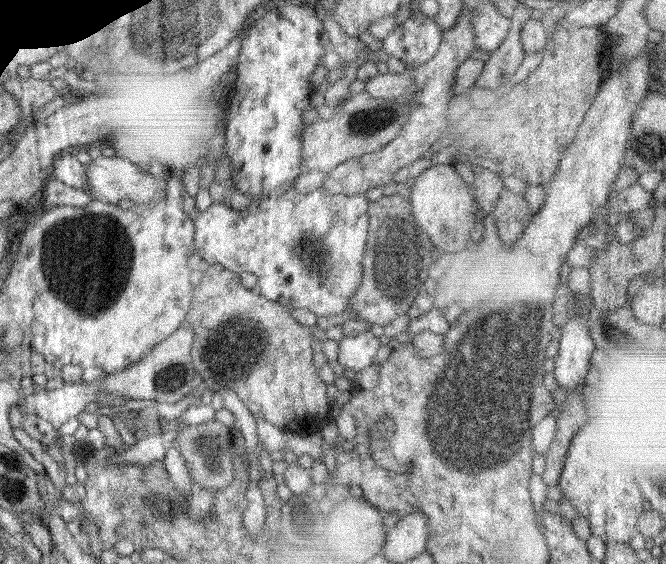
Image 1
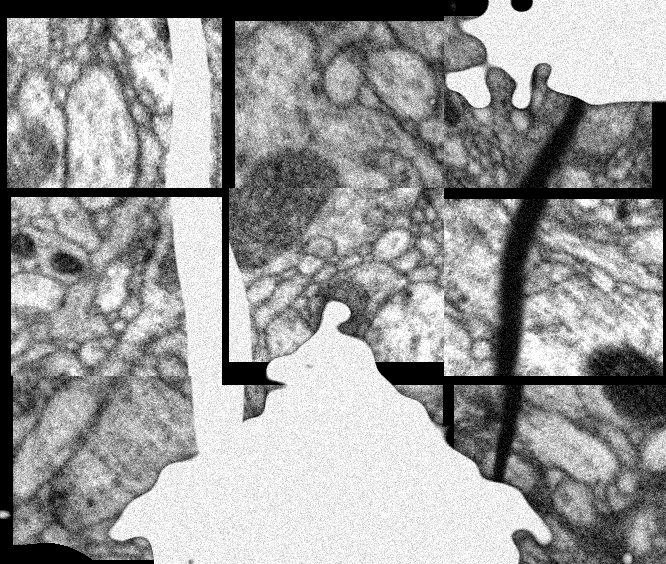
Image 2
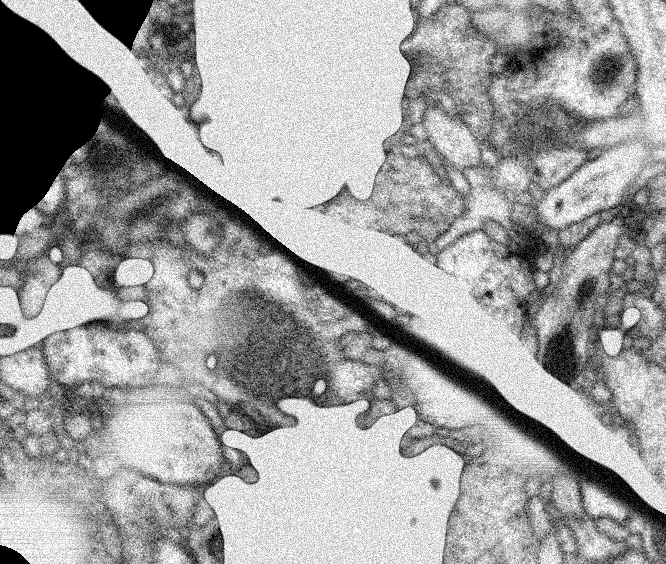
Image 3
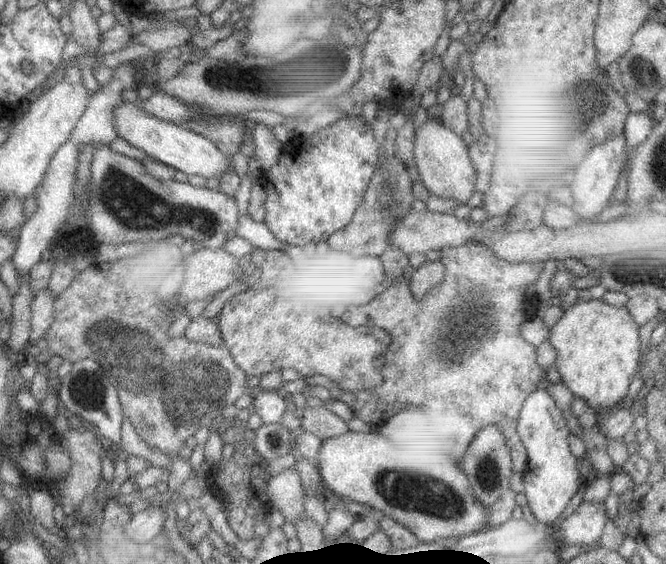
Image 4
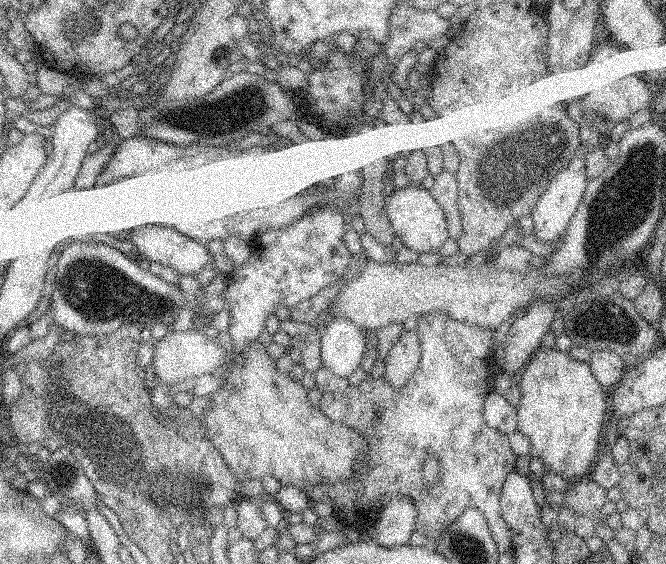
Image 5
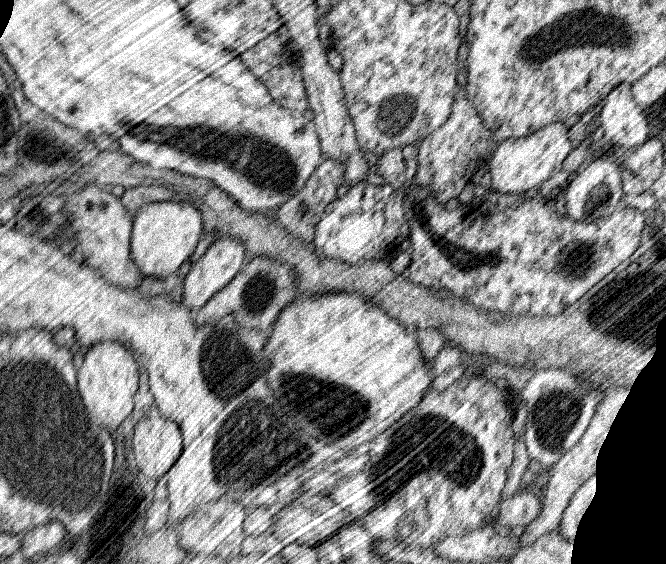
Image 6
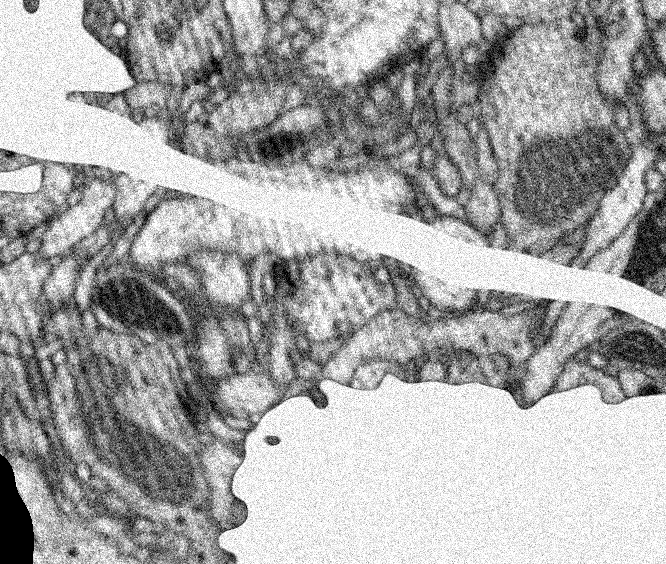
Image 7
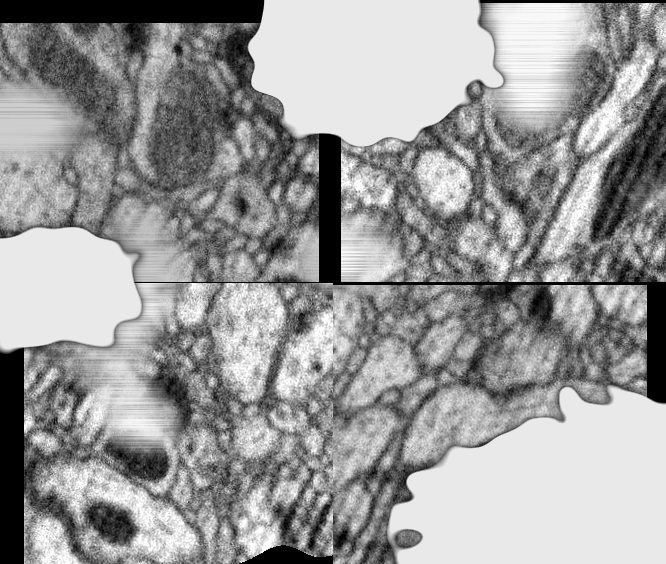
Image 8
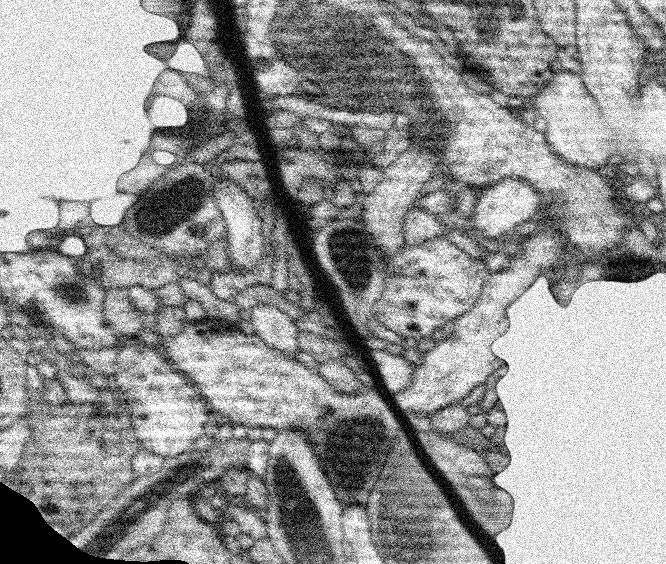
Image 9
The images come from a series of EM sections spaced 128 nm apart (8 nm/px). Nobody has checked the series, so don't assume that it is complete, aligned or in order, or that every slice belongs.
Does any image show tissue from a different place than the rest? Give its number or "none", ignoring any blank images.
6

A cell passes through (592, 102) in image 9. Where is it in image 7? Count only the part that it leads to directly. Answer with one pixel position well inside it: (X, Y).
(173, 229)

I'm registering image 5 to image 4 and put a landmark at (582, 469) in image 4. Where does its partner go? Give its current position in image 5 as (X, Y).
(567, 548)

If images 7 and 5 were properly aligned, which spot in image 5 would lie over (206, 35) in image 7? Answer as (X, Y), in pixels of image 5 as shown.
(135, 19)

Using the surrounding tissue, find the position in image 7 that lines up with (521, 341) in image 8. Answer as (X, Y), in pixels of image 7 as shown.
(223, 122)

